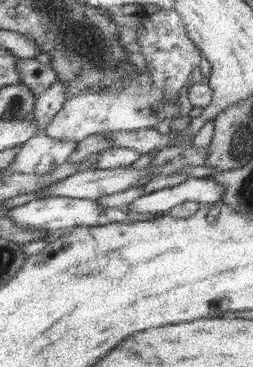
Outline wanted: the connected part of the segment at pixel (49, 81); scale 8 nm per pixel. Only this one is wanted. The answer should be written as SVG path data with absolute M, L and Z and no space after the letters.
M17 59L16 67L20 74L20 82L30 88L36 97L58 81L57 73L50 65L37 59Z

